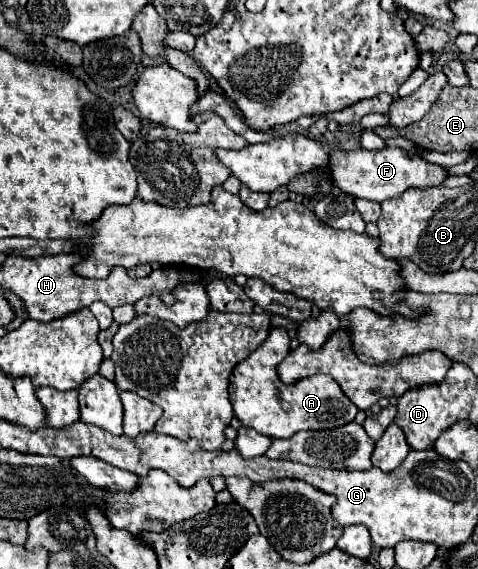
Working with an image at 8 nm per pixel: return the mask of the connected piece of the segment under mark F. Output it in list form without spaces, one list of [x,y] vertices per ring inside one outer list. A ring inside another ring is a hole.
[[[382,148],[382,150],[354,150],[340,152],[330,156],[332,166],[332,182],[340,190],[348,192],[354,198],[366,198],[374,202],[384,202],[390,198],[402,196],[408,188],[432,188],[440,186],[448,178],[448,170],[444,166],[436,166],[420,158],[418,154],[410,156],[400,148]]]

